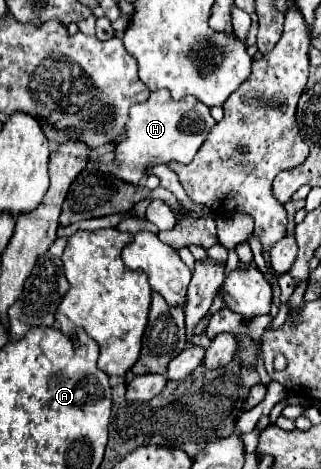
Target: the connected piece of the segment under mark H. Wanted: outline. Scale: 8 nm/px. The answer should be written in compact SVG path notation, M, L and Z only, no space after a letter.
M159 89L151 93L145 103L131 107L127 121L127 139L117 143L115 147L117 169L113 169L111 173L127 183L137 185L145 169L151 165L169 161L189 163L197 155L197 149L201 149L201 145L205 143L205 137L209 135L209 129L213 129L215 123L217 121L211 117L209 107L197 101L197 97L173 101L167 89Z

